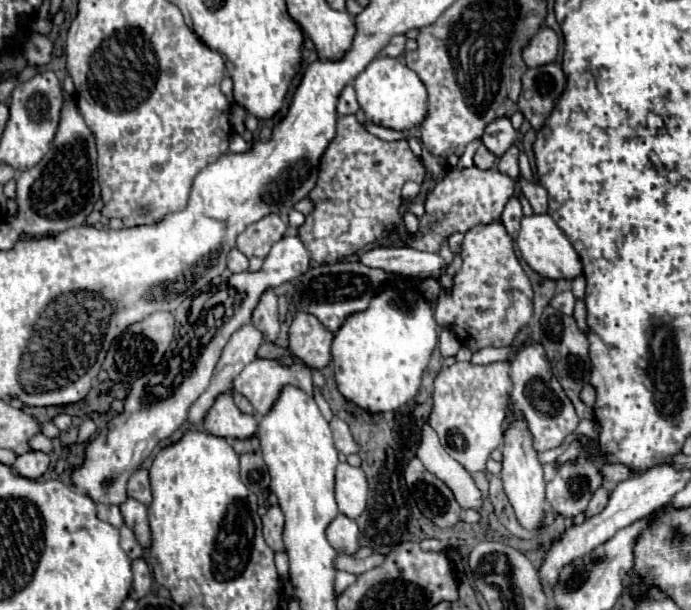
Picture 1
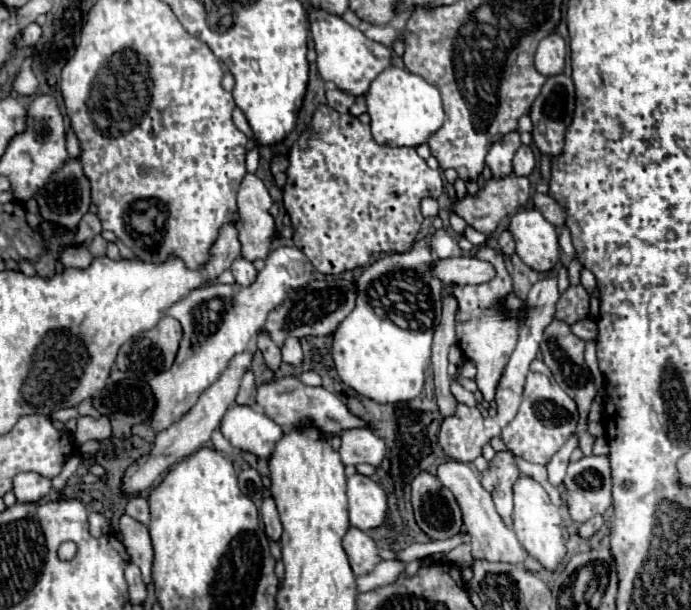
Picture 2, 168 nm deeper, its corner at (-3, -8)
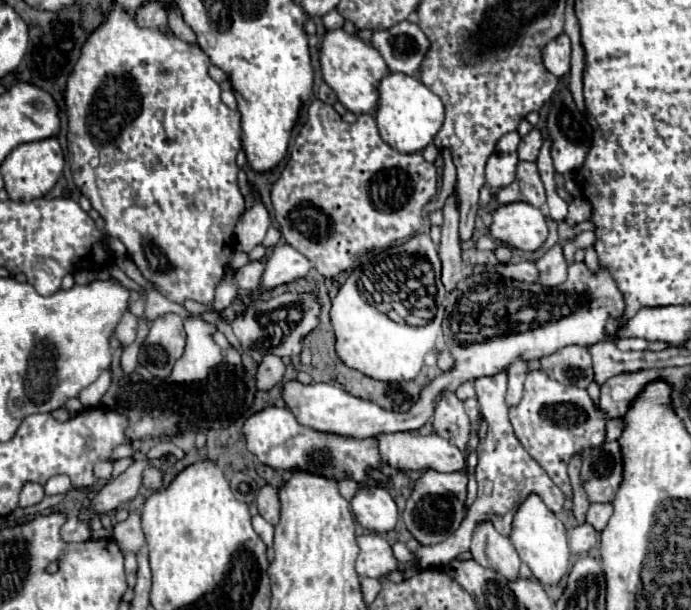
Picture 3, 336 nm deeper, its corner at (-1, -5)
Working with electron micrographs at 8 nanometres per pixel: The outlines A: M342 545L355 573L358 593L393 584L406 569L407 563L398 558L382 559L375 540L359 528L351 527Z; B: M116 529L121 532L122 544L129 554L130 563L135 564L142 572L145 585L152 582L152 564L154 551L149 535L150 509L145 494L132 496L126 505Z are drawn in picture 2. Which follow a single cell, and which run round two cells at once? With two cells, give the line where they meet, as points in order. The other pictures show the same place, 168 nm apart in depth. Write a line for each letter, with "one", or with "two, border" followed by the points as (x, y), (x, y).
A: two, border (382, 560), (367, 574), (356, 577)
B: two, border (125, 513), (136, 520), (147, 527)

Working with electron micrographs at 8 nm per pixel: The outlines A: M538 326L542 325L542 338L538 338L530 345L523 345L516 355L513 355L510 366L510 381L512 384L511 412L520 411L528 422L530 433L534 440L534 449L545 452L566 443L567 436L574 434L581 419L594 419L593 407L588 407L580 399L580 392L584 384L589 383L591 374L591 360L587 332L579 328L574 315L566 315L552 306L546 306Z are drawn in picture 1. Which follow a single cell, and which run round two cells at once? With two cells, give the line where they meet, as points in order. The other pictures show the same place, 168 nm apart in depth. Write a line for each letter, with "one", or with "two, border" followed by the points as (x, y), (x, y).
A: two, border (537, 340), (545, 351), (554, 378), (571, 401), (574, 411), (580, 419)

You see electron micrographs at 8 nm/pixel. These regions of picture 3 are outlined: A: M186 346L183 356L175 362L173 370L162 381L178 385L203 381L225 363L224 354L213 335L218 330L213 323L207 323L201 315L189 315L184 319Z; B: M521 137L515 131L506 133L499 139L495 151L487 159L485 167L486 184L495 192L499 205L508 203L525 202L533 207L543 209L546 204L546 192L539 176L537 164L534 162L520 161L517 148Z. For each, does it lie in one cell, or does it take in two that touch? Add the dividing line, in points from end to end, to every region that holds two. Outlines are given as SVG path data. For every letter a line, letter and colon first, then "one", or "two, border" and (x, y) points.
A: one
B: two, border (520, 161), (516, 165), (512, 181), (494, 191)

